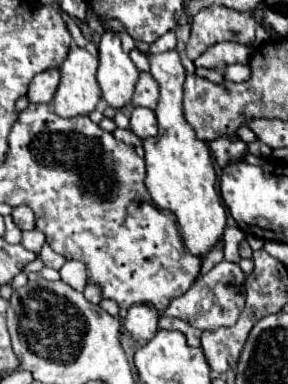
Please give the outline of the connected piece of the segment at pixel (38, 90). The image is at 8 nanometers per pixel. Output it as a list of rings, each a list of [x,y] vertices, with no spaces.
[[[51,68],[47,72],[37,74],[31,84],[29,84],[29,92],[27,98],[31,104],[51,104],[53,94],[57,90],[57,82],[59,82],[59,70]]]

